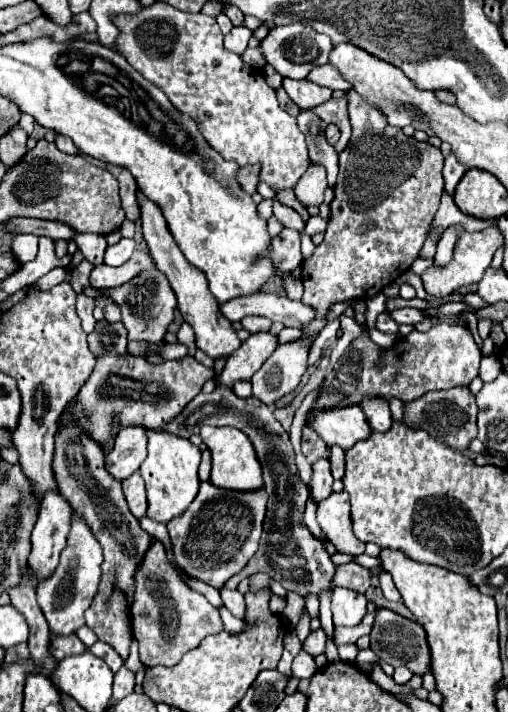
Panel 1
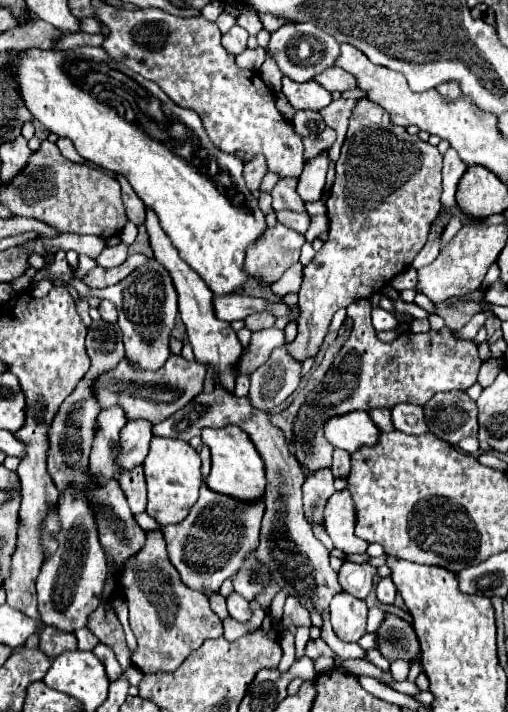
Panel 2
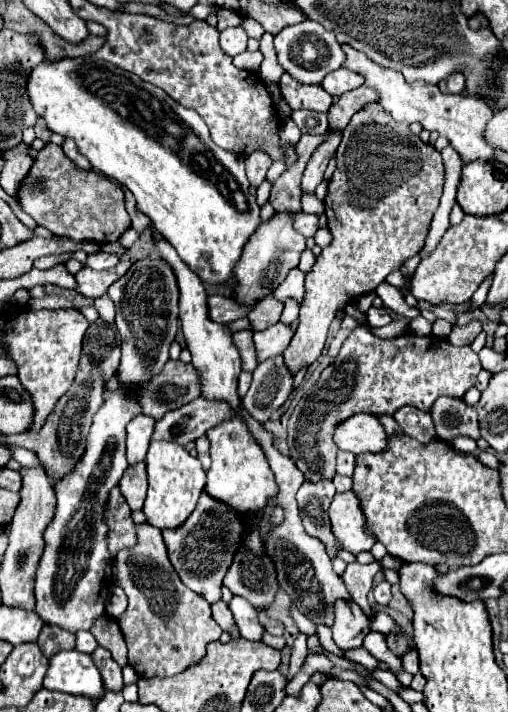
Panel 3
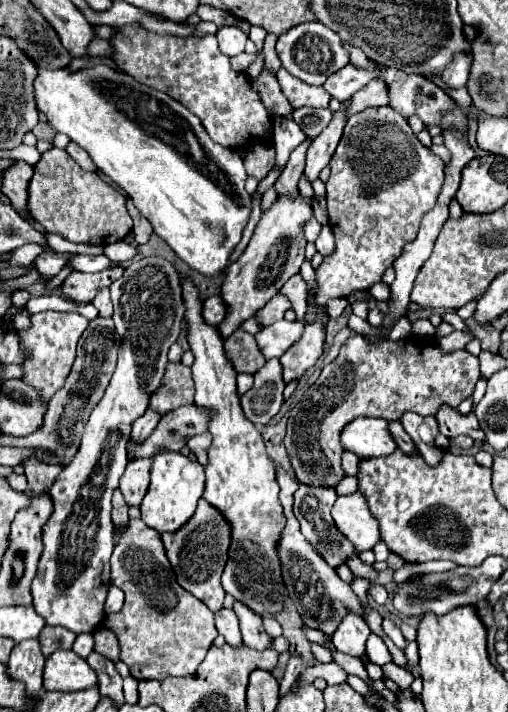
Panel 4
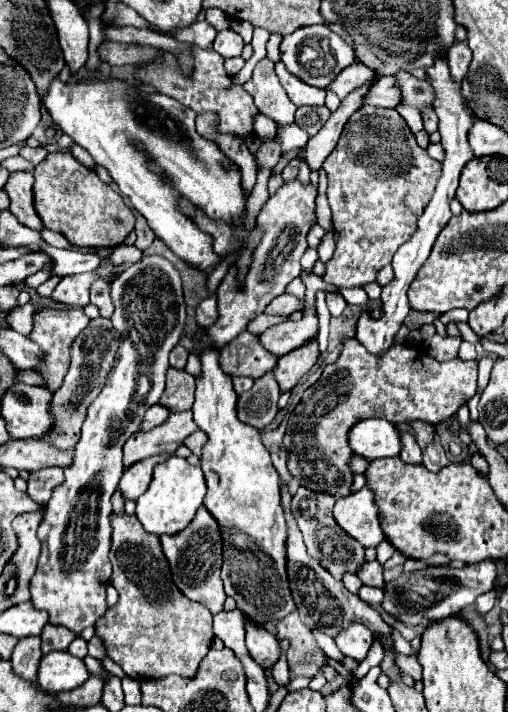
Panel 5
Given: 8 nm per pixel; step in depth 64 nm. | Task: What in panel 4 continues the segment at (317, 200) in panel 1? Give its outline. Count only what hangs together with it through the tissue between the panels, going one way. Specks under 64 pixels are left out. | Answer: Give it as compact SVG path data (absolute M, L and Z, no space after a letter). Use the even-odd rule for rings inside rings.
M342 104L340 110L334 112L330 124L316 138L312 138L308 152L306 152L306 172L304 172L310 182L318 178L318 174L324 166L328 166L328 162L340 142L344 124L346 124L346 104Z

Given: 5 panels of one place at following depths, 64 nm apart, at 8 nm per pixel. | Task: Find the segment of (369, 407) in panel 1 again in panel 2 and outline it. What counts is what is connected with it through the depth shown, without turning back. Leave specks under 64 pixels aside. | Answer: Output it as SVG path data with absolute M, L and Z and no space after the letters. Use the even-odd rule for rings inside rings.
M374 408L374 410L370 412L370 416L372 416L374 424L376 424L380 430L386 430L386 432L394 430L394 424L392 424L392 418L390 418L390 410L384 410L384 408Z

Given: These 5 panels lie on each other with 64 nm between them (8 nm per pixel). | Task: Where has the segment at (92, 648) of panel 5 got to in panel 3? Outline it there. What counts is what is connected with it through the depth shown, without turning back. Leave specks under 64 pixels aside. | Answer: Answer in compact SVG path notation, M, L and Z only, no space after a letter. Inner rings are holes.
M104 614L102 618L96 620L96 624L92 626L90 632L94 634L98 646L106 648L120 666L126 666L128 664L126 662L126 644L124 644L124 638L120 636L120 628L112 626L112 622L114 620Z

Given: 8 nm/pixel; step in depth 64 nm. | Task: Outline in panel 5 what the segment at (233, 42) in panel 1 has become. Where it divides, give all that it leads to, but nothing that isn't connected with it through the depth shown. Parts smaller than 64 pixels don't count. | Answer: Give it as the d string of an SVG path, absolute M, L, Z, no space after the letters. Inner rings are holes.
M220 30L218 36L216 36L216 40L214 40L214 50L222 58L240 56L242 54L242 48L244 48L242 38L236 32L232 32L232 30Z

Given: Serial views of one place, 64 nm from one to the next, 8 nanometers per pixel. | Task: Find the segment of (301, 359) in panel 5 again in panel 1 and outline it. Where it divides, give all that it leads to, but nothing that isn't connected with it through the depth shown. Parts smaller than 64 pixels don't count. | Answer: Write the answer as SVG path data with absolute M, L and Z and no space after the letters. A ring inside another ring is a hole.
M356 90L348 92L350 104L350 124L352 136L348 146L338 154L340 158L340 172L338 182L334 186L334 202L330 204L330 220L324 242L316 248L314 256L304 260L302 264L302 284L304 294L302 302L312 306L316 316L312 322L304 324L302 334L316 338L320 330L326 326L326 316L336 302L348 300L370 300L384 286L398 280L408 266L418 258L420 248L426 240L426 232L430 222L438 210L442 192L444 192L444 178L442 178L442 164L444 156L440 148L434 148L428 142L418 142L414 136L406 136L402 128L394 128L386 122L386 116L374 104L366 102Z

